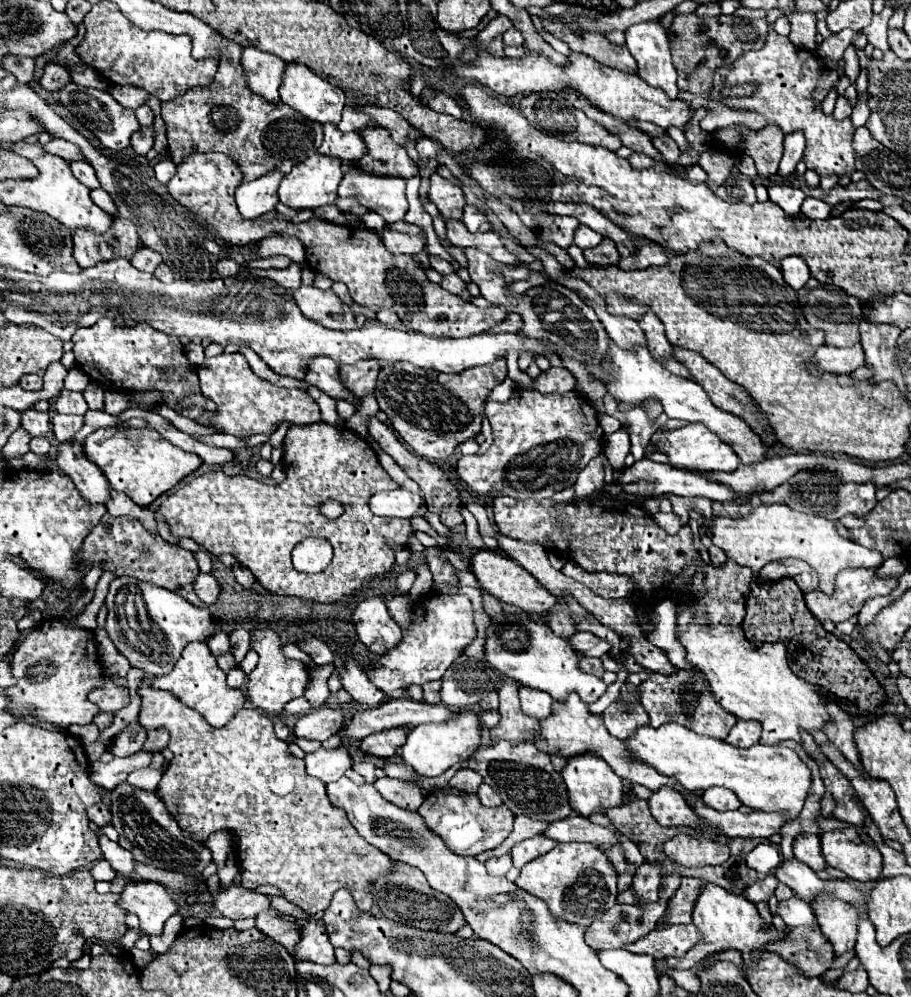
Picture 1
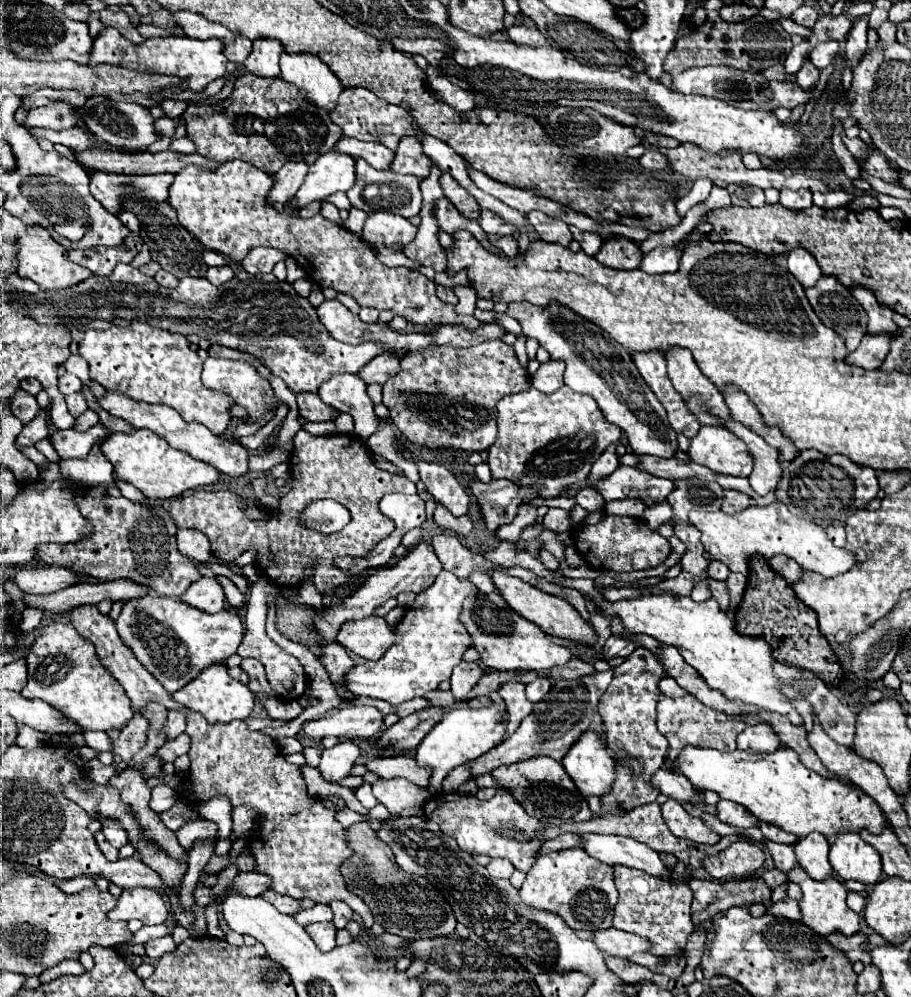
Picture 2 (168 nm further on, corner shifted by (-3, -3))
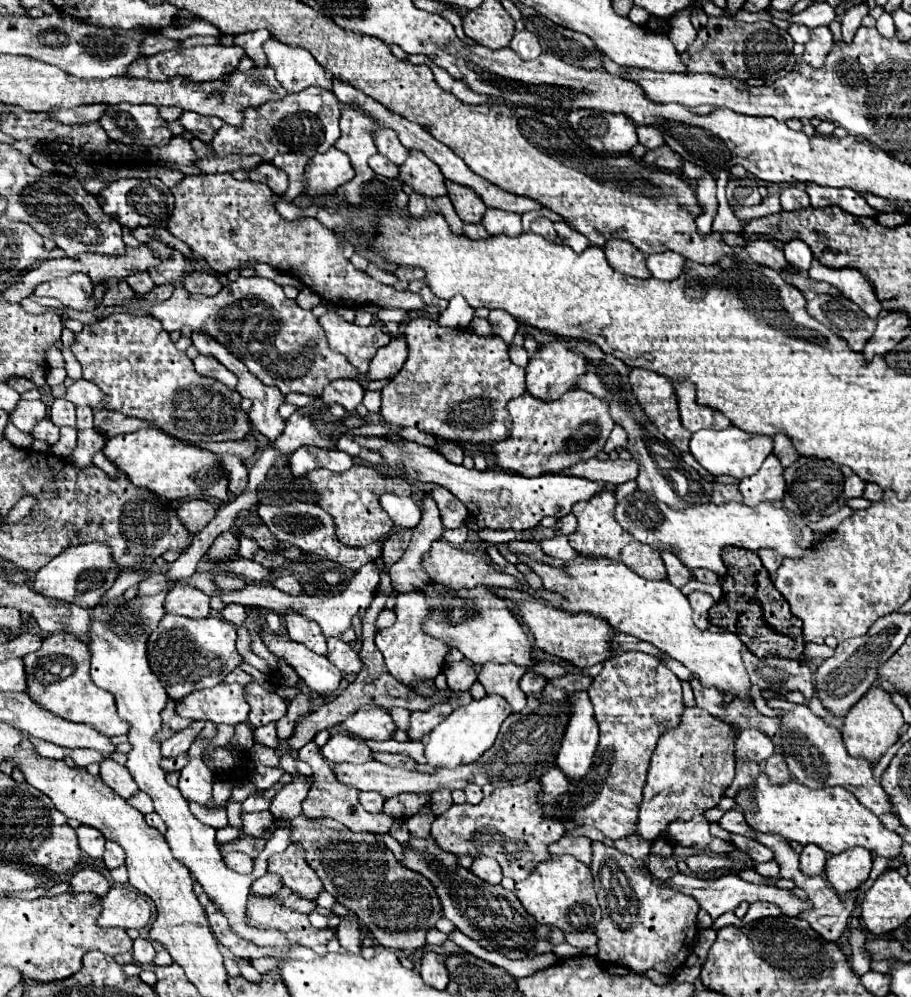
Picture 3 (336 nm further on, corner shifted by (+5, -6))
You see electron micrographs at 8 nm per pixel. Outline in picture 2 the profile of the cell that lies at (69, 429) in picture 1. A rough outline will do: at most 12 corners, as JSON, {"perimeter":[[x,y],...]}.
{"perimeter":[[85,410],[75,424],[75,430],[89,430],[99,422],[97,412]]}

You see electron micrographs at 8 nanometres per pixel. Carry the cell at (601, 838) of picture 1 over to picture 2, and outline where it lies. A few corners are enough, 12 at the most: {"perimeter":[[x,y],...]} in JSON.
{"perimeter":[[583,834],[587,854],[611,866],[637,868],[661,880],[673,870],[637,840]]}

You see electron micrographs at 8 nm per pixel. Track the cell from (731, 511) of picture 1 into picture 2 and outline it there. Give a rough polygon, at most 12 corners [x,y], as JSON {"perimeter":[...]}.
{"perimeter":[[725,490],[723,512],[733,514],[753,506],[745,492]]}

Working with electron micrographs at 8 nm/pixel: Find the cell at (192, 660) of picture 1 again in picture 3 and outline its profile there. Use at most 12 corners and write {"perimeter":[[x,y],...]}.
{"perimeter":[[219,683],[177,701],[195,721],[247,721],[243,685]]}

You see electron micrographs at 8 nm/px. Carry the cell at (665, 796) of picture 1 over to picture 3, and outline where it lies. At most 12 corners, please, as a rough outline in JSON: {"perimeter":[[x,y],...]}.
{"perimeter":[[703,815],[667,827],[679,845],[729,853],[733,845],[709,833]]}

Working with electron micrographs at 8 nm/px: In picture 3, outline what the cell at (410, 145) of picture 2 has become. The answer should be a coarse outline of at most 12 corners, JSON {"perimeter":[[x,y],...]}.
{"perimeter":[[409,151],[399,179],[421,195],[447,195],[443,173]]}

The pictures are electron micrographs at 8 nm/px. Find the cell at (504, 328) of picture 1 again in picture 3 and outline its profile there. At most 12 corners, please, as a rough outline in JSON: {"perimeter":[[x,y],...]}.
{"perimeter":[[321,315],[329,347],[361,373],[391,341],[379,325]]}

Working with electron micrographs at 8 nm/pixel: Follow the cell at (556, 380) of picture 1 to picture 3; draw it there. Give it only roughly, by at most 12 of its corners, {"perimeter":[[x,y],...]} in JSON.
{"perimeter":[[563,343],[539,345],[527,391],[551,401],[575,387],[585,359]]}

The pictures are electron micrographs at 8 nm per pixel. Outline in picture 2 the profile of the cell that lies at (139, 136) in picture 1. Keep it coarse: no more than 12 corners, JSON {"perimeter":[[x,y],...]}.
{"perimeter":[[159,118],[155,128],[161,136],[173,138],[181,120]]}

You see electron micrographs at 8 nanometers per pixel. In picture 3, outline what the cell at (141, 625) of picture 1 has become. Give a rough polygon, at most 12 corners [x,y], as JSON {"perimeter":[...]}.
{"perimeter":[[165,613],[147,659],[167,695],[225,681],[235,627]]}

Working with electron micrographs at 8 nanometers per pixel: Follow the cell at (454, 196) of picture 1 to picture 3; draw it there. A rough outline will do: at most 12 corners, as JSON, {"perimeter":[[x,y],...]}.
{"perimeter":[[445,181],[457,215],[465,223],[481,223],[487,211],[469,187]]}

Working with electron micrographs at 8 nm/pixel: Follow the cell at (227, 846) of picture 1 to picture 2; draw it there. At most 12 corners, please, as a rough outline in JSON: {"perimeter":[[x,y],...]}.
{"perimeter":[[213,796],[199,816],[219,826],[219,838],[231,836],[231,802]]}

